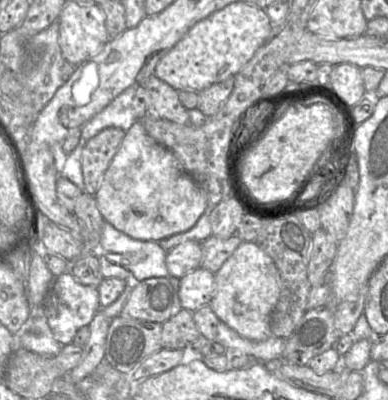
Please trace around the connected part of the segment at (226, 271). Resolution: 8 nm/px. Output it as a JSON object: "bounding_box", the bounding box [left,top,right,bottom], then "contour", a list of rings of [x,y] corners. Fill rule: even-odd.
{"bounding_box":[209,241,280,341],"contour":[[[242,241],[215,273],[215,289],[209,303],[217,318],[244,338],[263,341],[271,336],[270,318],[280,296],[280,276],[271,257],[254,242]]]}

